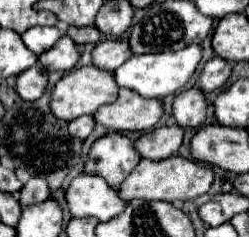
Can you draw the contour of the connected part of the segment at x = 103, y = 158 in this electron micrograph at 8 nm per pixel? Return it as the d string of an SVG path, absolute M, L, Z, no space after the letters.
M110 132L92 144L84 172L102 176L112 188L118 188L138 162L140 158L134 150L132 140L122 134Z

